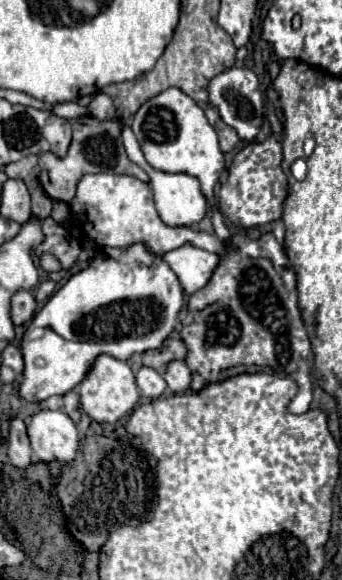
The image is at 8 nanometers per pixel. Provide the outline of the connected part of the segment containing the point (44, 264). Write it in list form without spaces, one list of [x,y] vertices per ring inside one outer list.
[[[45,252],[45,256],[39,256],[39,266],[41,266],[47,274],[63,270],[63,266],[61,266],[61,264],[57,264],[57,258],[55,258],[55,256],[49,256],[47,252]]]

